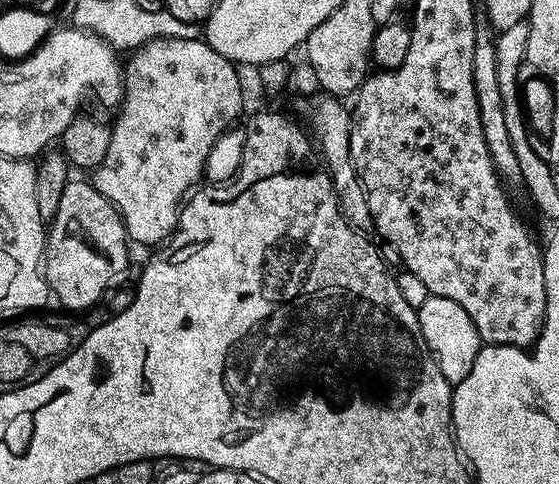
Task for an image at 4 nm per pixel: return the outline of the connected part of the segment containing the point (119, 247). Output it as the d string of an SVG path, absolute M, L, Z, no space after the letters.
M69 181L56 217L46 230L42 273L51 297L68 310L90 309L121 281L120 273L129 269L129 241L120 213L96 191L95 185L91 181Z

